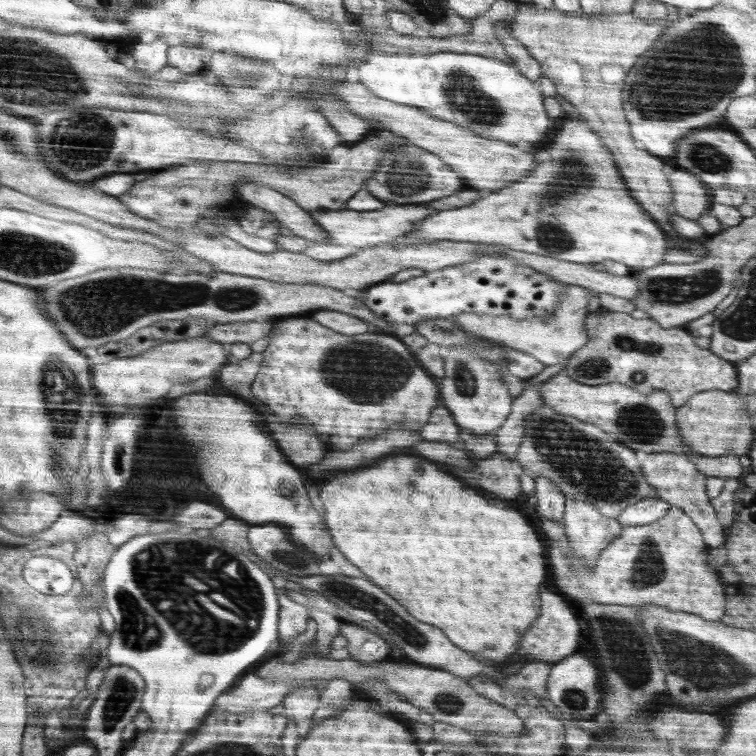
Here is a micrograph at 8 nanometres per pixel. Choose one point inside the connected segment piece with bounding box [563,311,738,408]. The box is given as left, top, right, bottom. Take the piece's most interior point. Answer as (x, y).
(639, 353)

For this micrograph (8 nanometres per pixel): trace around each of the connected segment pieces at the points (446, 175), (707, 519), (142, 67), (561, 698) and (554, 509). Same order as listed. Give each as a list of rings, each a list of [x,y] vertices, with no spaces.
[[[405,141],[390,146],[378,172],[366,182],[365,188],[370,195],[387,206],[418,205],[453,196],[456,190],[462,188],[462,178],[437,154]]]
[[[652,452],[640,455],[642,473],[646,481],[656,489],[658,498],[669,502],[671,506],[684,509],[696,525],[702,529],[705,541],[710,548],[723,546],[725,543],[725,530],[716,518],[716,510],[710,504],[708,494],[708,476],[697,469],[697,463],[688,458],[686,454],[672,452]]]
[[[155,37],[152,44],[135,44],[131,54],[136,60],[136,70],[146,72],[150,76],[158,74],[164,68],[164,64],[168,64],[166,62],[168,49],[166,39],[162,37]]]
[[[575,652],[566,659],[551,664],[549,678],[546,684],[548,704],[561,716],[574,718],[590,718],[600,704],[600,670],[588,654]]]
[[[544,476],[536,478],[534,495],[537,498],[536,510],[540,518],[552,520],[552,522],[563,522],[564,496],[552,480]]]

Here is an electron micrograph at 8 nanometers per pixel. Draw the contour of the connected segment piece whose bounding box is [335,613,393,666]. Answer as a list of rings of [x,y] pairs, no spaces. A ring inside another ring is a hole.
[[[338,613],[335,617],[340,622],[338,636],[342,635],[347,639],[346,649],[351,660],[363,666],[372,666],[376,662],[389,659],[393,649],[382,637],[361,624],[342,622],[342,619],[338,618]]]

